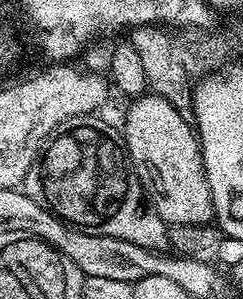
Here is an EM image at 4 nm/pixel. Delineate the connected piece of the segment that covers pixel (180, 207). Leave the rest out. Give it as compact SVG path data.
M154 94L138 96L130 104L125 112L123 143L133 174L151 207L169 226L210 223L214 219L213 199L194 125L181 117L182 109Z

